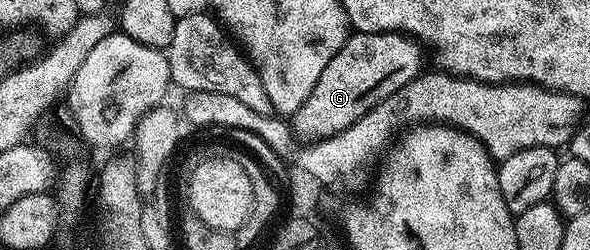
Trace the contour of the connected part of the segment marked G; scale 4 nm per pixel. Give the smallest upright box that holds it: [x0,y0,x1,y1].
[294,31,424,141]

